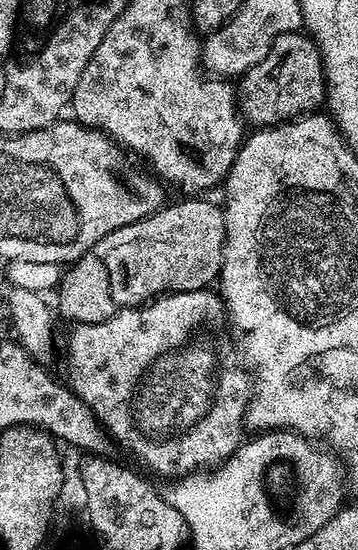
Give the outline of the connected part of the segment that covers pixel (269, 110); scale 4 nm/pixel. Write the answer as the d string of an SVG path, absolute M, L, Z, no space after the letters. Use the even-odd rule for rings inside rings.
M304 33L280 34L273 40L267 56L240 76L235 89L237 104L246 123L254 122L254 127L268 128L292 122L294 118L316 111L320 107L317 105L326 101L321 53L312 37Z

